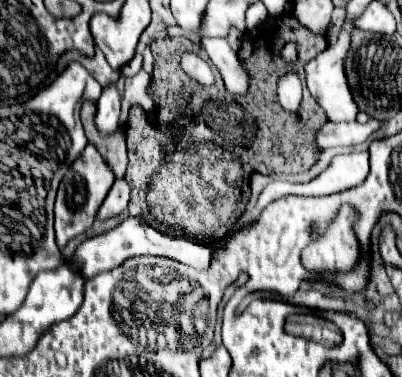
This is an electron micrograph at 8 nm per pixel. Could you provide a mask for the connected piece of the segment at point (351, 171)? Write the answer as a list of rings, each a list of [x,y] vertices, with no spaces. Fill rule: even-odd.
[[[351,152],[351,154],[335,156],[335,158],[331,160],[331,164],[329,164],[317,178],[313,178],[313,180],[309,180],[309,182],[305,182],[305,184],[271,182],[271,184],[261,192],[257,206],[255,206],[251,212],[245,212],[245,214],[239,218],[239,222],[235,224],[235,228],[229,232],[227,240],[229,240],[235,232],[239,232],[245,224],[253,222],[253,220],[259,216],[261,208],[265,208],[265,206],[267,206],[271,200],[275,200],[275,198],[281,198],[281,196],[287,196],[287,194],[295,194],[295,196],[331,196],[331,194],[339,194],[339,192],[345,192],[345,190],[349,190],[349,188],[359,186],[359,184],[367,178],[367,174],[369,174],[369,152]]]

